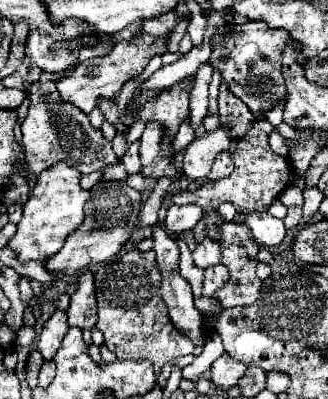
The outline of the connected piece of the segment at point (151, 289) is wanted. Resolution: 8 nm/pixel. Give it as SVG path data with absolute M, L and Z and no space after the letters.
M130 250L94 272L96 300L98 300L98 324L104 334L104 344L116 354L118 360L150 360L160 372L164 364L170 364L176 356L192 354L194 344L180 334L168 318L164 302L160 298L160 272L156 268L154 250L140 252Z

